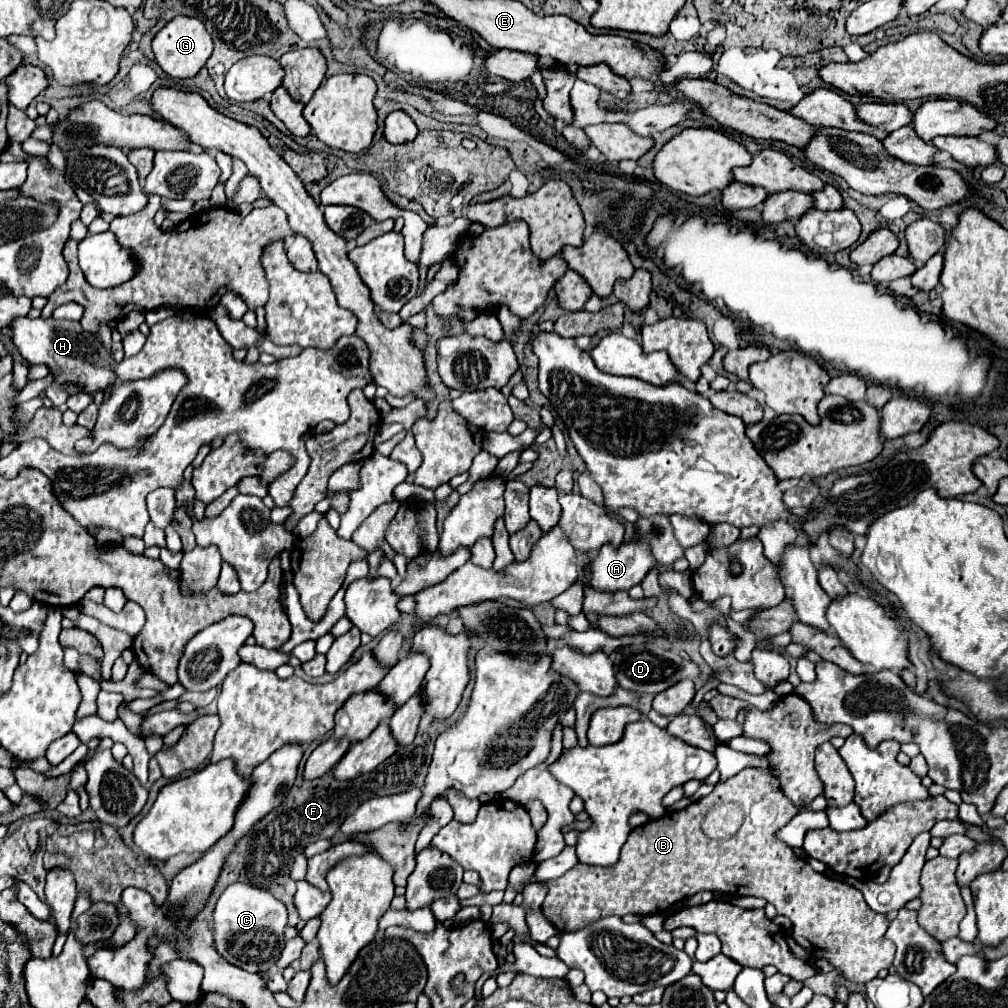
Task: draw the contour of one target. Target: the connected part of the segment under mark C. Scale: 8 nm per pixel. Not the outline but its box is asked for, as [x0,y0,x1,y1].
[214,884,286,972]

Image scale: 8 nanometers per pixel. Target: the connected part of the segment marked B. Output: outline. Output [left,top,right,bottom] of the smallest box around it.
[542,768,894,982]

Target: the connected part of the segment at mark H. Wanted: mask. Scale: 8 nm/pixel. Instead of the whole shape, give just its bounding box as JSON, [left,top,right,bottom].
[12,318,118,408]

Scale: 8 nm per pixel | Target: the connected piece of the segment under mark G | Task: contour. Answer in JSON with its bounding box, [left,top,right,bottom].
[152,16,212,80]

